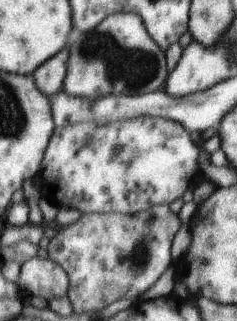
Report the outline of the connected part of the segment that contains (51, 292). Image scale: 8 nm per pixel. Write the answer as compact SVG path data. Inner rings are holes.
M34 257L22 264L17 285L21 292L44 300L67 296L69 275L57 262L48 257Z

